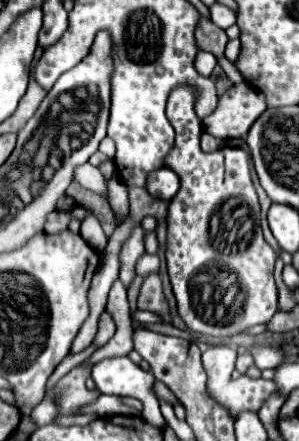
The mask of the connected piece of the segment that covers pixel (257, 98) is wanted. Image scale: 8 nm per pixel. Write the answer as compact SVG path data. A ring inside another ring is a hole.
M238 82L218 98L216 110L206 116L202 124L204 130L216 138L244 138L264 110L264 94L248 86L248 82Z

